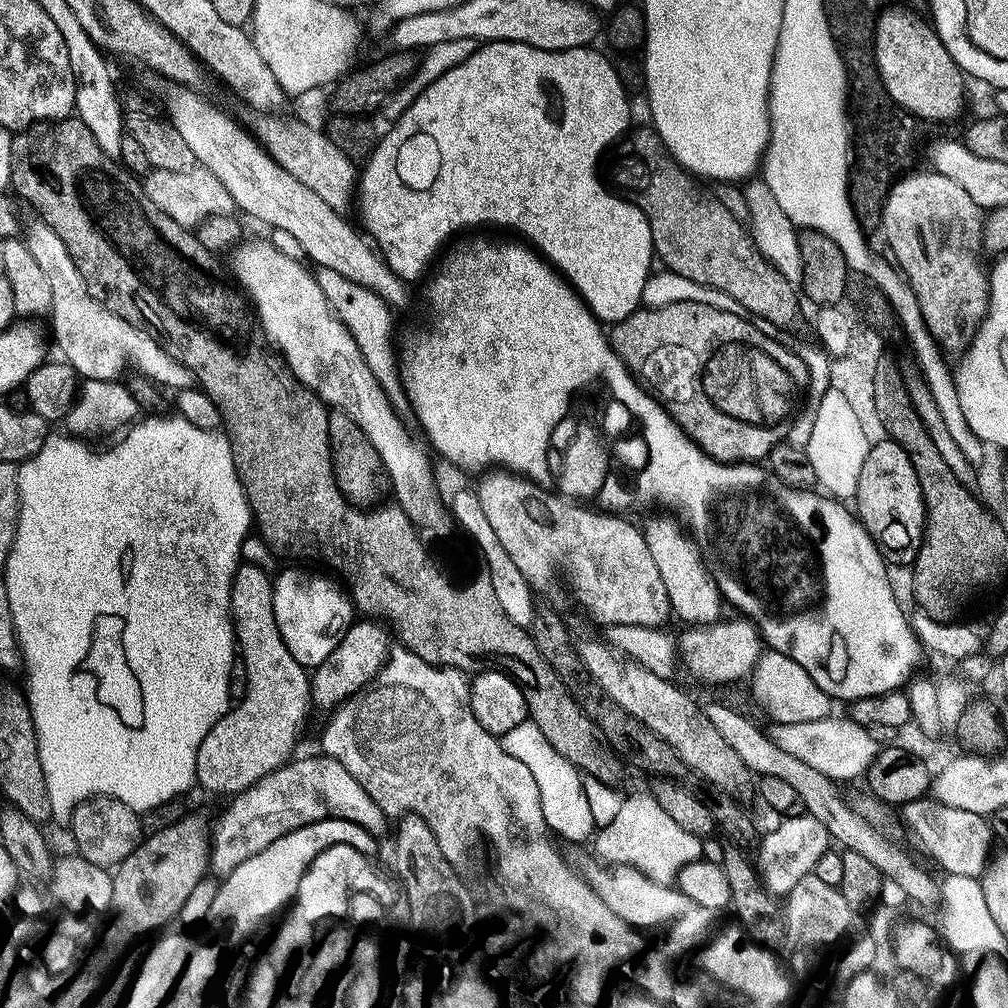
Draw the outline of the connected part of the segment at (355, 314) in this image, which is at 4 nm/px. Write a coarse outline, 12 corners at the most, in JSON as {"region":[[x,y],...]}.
{"region":[[319,267],[316,281],[393,407],[407,405],[392,310],[368,287]]}

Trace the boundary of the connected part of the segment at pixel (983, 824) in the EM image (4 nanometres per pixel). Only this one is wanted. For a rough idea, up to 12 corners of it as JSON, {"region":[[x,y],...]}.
{"region":[[930,796],[901,805],[949,875],[979,879],[994,845],[987,817]]}

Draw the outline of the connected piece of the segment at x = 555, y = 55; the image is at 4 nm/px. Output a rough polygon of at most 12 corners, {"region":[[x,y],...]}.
{"region":[[481,43],[379,137],[360,220],[405,282],[513,228],[601,322],[650,222],[592,46]]}

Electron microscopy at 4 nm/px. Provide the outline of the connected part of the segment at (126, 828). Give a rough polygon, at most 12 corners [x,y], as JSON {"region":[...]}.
{"region":[[92,796],[66,828],[75,851],[109,870],[145,835],[141,813]]}

